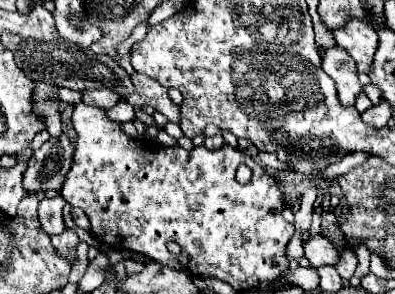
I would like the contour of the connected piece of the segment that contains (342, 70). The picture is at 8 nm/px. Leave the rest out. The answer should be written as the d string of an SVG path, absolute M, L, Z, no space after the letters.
M335 45L323 53L323 65L321 67L335 81L339 101L343 105L355 105L355 99L361 93L361 83L357 77L353 57Z

